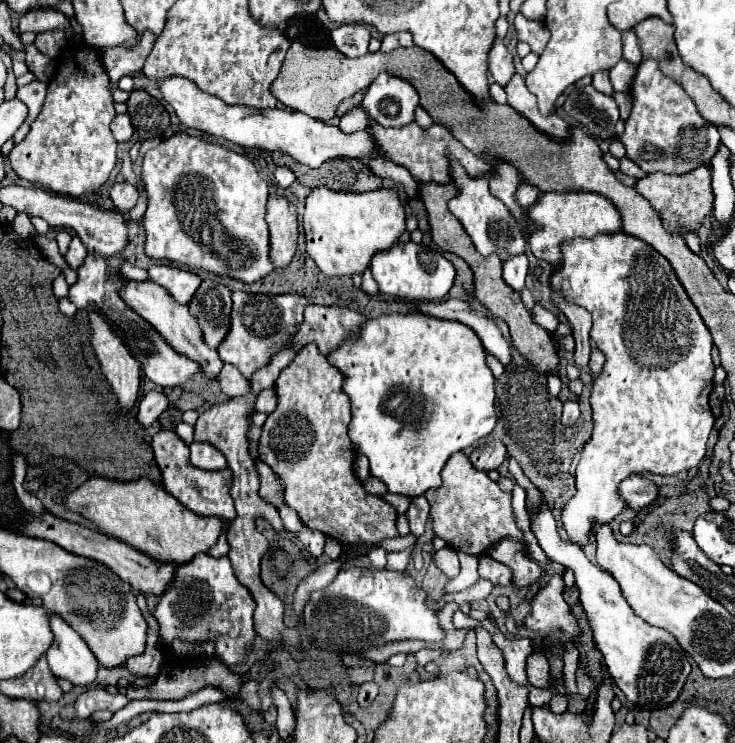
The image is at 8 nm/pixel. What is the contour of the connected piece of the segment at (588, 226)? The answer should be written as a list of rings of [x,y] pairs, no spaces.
[[[544,193],[540,199],[526,211],[528,229],[528,245],[538,259],[548,261],[550,265],[560,263],[560,243],[564,239],[586,237],[592,239],[598,233],[618,233],[620,231],[620,215],[616,207],[596,193]]]

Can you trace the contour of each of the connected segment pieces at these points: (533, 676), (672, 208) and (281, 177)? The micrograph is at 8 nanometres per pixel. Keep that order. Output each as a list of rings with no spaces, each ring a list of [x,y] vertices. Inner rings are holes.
[[[534,651],[528,661],[526,661],[526,673],[528,673],[528,681],[534,687],[544,687],[550,681],[550,665],[544,657],[542,651]]]
[[[708,165],[694,169],[686,177],[668,177],[664,173],[652,173],[652,175],[646,175],[644,179],[638,179],[634,189],[656,209],[664,229],[672,235],[696,233],[704,225],[704,219],[710,217],[714,211],[712,169]]]
[[[278,167],[276,171],[274,171],[274,179],[276,179],[276,183],[278,183],[278,187],[282,187],[282,189],[286,189],[286,187],[290,187],[292,183],[294,183],[294,173],[288,169],[288,167]]]

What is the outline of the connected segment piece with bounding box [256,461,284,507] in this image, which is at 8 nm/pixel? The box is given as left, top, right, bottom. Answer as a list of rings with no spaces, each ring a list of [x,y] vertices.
[[[262,461],[256,462],[256,473],[260,477],[260,497],[268,503],[272,503],[274,507],[282,507],[284,501],[280,499],[280,481],[278,477],[270,471],[270,467]]]

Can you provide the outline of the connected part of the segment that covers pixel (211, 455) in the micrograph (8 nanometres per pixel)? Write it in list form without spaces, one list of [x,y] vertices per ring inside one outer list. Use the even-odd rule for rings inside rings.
[[[192,443],[190,445],[190,463],[194,467],[204,469],[204,471],[222,471],[222,469],[226,469],[224,455],[208,443]]]

